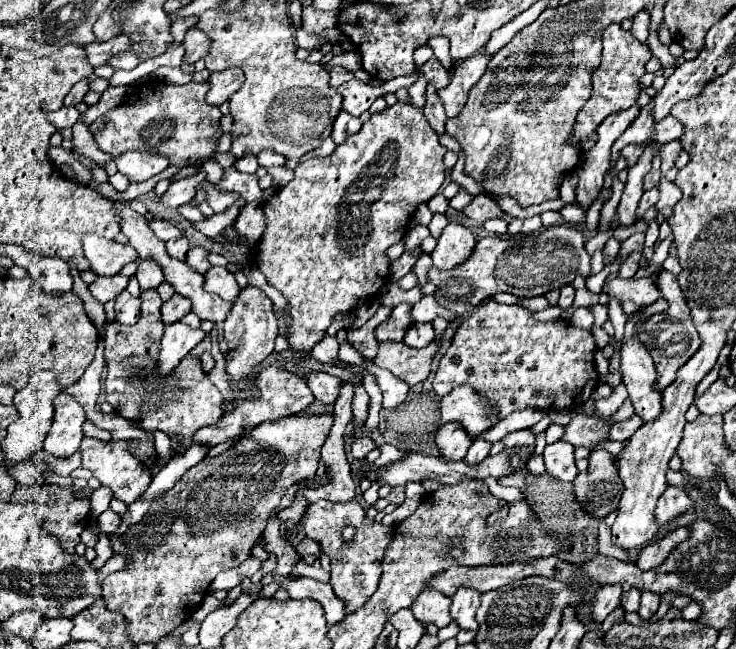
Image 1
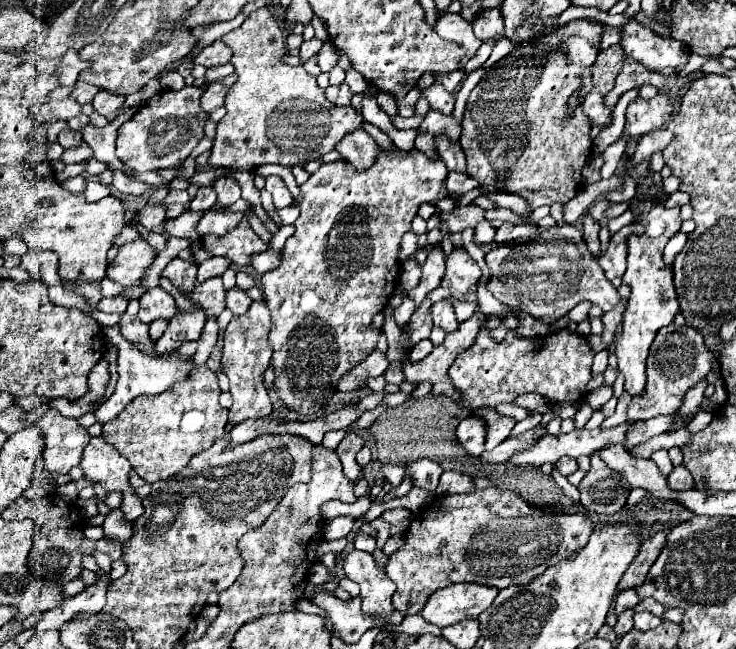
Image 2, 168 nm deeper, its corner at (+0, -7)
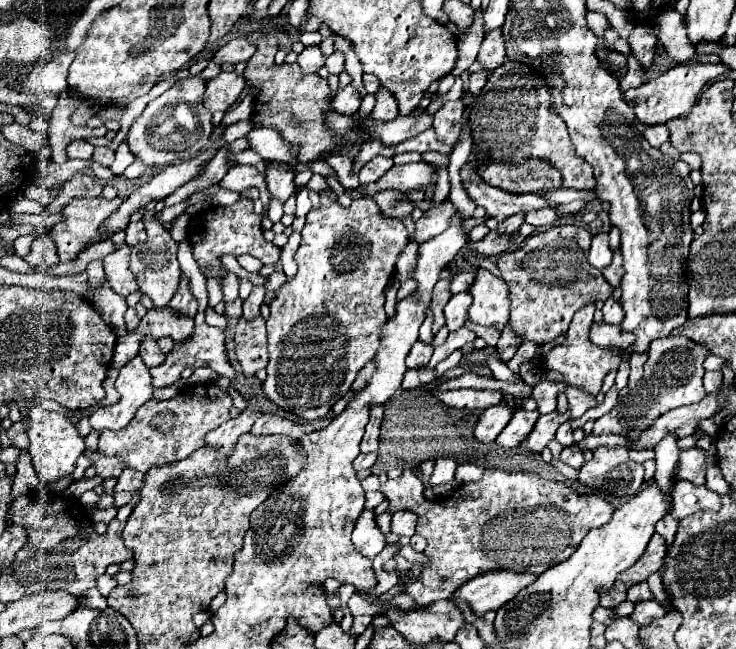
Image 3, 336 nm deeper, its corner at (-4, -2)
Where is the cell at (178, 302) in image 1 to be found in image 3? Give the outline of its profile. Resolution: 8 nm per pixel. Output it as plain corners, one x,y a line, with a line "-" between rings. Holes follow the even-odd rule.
204,310
196,314
196,334
192,334
184,346
174,344
174,348
168,352
168,384
176,382
180,378
180,372
190,366
208,366
220,376
228,376
230,380
236,376
226,358
224,332
206,324

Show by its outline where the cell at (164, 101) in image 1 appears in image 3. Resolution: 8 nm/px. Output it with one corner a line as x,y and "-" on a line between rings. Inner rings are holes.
198,76
178,80
172,88
168,88
162,96
158,96
146,106
144,114
130,126
126,138
130,152
140,162
154,166
168,166
172,162
184,162
188,158
196,158
196,154
200,154
200,150
208,144
210,134
214,130
212,114
202,104
204,86
206,82

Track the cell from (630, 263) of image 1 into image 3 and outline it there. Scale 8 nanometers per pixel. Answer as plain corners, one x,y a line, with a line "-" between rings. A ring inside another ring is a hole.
608,298
608,300
604,302
602,312
604,312
604,322
610,322
610,324
620,324
622,318
624,318
622,304
616,302
614,298

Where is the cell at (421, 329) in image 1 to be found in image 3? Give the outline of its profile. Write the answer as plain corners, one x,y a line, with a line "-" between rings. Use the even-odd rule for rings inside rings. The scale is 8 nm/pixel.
418,340
418,342
412,346
410,354
406,356
406,366
408,366
408,368
420,368
420,366
428,364
432,352
434,352
434,346
428,346
426,342
420,342
420,340

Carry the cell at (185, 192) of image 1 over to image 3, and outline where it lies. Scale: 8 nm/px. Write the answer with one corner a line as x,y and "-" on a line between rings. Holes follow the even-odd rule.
138,220
128,226
126,230
126,246
134,246
146,240
146,220

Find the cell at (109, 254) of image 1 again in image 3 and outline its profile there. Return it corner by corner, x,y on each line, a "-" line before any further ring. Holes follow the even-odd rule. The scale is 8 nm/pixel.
148,218
146,228
150,228
146,242
138,242
136,246
132,246
130,272
136,276
140,290
152,298
154,306
166,306
172,300
172,294
176,292
176,284
180,280
180,266
176,260
178,244
170,236
170,232
162,228
162,222
158,222
156,218

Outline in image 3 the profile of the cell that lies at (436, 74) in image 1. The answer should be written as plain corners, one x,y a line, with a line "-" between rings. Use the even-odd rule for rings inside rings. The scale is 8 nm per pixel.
448,100
444,106
434,114
434,130
438,138
446,144
456,144
460,138
460,126
462,126
462,114
464,104
462,100

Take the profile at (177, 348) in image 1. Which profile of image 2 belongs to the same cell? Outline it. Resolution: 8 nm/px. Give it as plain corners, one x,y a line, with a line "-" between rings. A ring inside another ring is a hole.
118,325
108,327
106,337
108,337
108,341
118,349
118,375
120,375
120,377
118,377
114,395
112,395
108,401
104,401
102,405
98,405
98,407
94,409
94,417
96,417
96,421
102,423
102,425
104,425
104,423
110,423
112,419
116,419
116,417
124,411
124,407
126,407
130,401
134,401
136,397
140,397
140,395
160,395
162,391
166,391
166,389
172,387
174,383
182,381
182,379
188,375
190,367
192,367
192,359
182,361
182,359
180,359
180,353
168,355
170,359
154,359
154,355
140,355
140,351
136,351
136,347
130,345
130,343
122,337

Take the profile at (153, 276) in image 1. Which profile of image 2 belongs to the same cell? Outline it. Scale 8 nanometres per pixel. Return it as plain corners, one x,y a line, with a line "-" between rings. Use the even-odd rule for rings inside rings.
154,287
140,299
140,311
138,317
142,323
152,323
156,319
170,321
178,313
174,297
166,293
162,287

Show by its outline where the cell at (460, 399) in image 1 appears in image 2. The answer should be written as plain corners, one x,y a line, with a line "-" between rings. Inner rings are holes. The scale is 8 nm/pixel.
476,409
478,417
484,417
488,421
488,435
486,435
486,451
492,451
496,445
500,445
504,439
508,439
512,427
516,425
516,419
498,415
494,409

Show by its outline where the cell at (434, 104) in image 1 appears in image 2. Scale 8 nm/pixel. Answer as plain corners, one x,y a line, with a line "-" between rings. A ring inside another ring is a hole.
436,137
436,145
438,145
438,153
440,153
440,159
446,163
448,171
456,171
456,173
462,173
462,175
468,175
466,173
466,159
464,159
464,151
462,147
456,143
448,143
448,139
442,137

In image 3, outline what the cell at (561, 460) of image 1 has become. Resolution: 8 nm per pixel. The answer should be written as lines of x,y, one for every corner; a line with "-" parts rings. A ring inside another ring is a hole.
568,446
562,450
562,462
572,466
572,468
582,468
584,464
584,456
580,450
576,450
576,446

